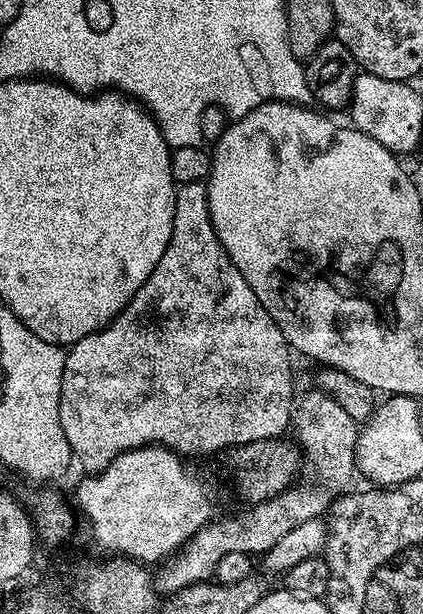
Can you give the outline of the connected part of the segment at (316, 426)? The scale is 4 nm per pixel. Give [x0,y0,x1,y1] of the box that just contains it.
[153,388,359,595]

